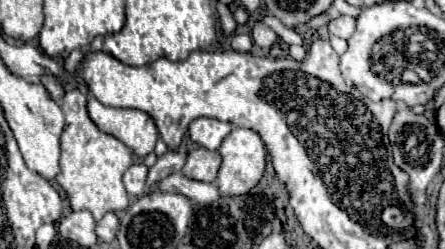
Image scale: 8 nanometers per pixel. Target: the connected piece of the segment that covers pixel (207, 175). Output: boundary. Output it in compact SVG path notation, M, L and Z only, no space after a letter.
M199 146L189 152L189 158L183 166L183 174L193 180L213 182L217 178L219 166L221 166L221 154Z

